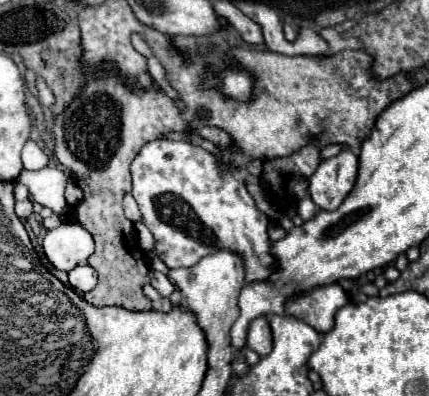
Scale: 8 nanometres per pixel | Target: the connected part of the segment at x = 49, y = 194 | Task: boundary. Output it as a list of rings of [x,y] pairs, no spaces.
[[[47,166],[41,170],[22,170],[18,182],[29,188],[31,196],[43,206],[65,206],[65,184],[71,180],[63,170]]]

